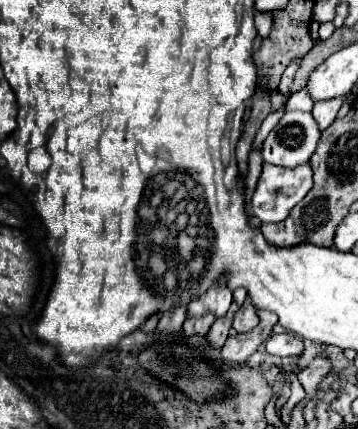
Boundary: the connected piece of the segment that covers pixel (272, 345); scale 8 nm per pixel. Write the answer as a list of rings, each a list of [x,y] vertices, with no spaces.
[[[284,332],[284,334],[272,334],[270,340],[266,342],[268,354],[288,358],[288,356],[300,356],[304,352],[304,344],[298,336]]]

